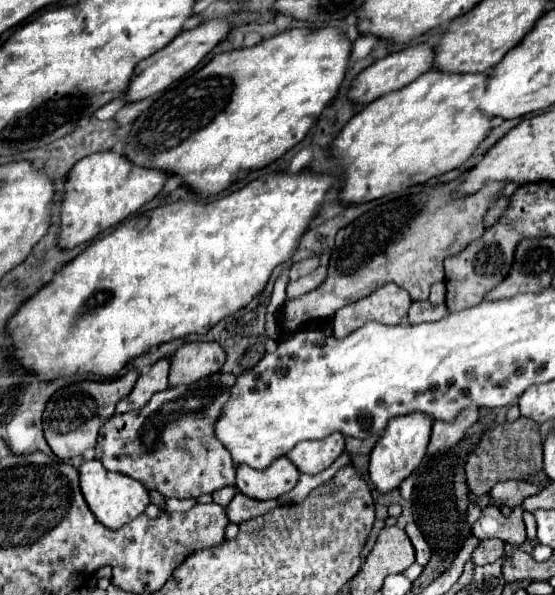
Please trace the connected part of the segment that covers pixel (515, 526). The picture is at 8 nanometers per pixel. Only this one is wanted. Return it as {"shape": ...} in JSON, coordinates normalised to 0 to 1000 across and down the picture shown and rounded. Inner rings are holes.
{"shape":[[[879,847],[876,854],[868,854],[865,871],[854,877],[850,897],[865,908],[897,904],[912,914],[926,914],[926,918],[941,914],[948,908],[941,854],[933,850],[930,857],[923,857],[923,864],[915,871],[908,871],[890,847]]]}

